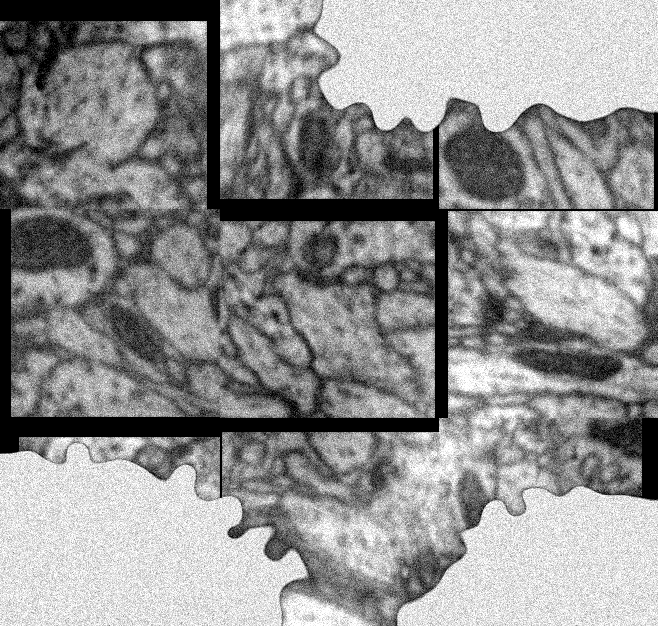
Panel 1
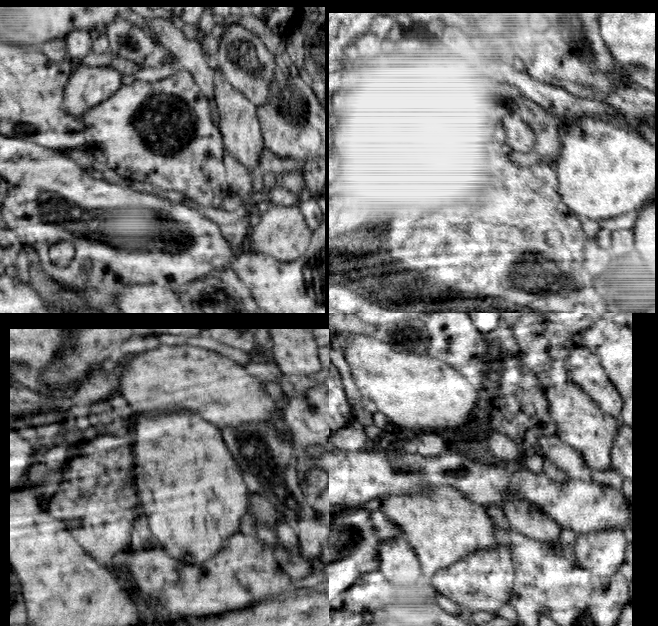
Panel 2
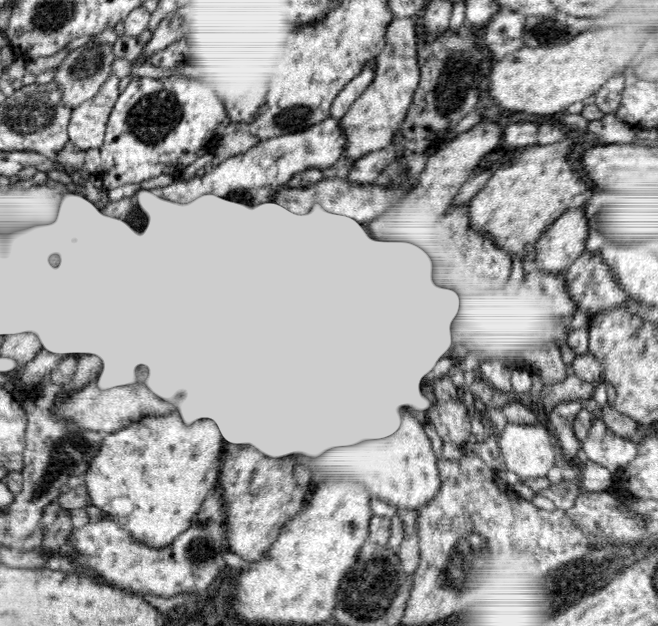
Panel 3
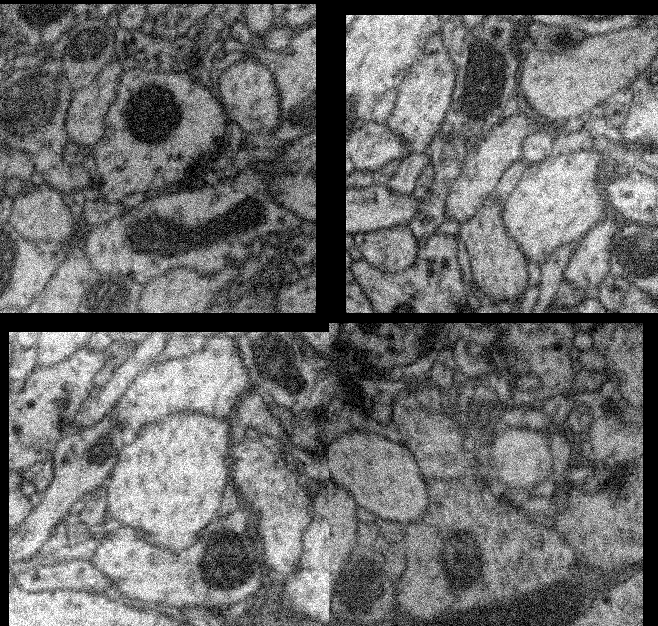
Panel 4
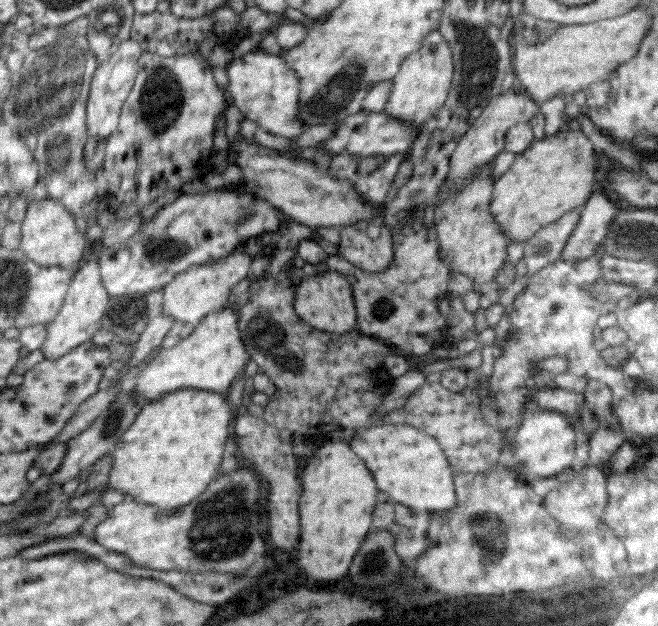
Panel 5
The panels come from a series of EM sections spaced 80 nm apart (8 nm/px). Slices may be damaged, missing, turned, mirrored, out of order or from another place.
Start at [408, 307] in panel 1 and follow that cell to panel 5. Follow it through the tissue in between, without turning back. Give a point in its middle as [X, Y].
[262, 86]

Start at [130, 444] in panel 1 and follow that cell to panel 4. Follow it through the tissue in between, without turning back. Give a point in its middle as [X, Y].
[383, 477]

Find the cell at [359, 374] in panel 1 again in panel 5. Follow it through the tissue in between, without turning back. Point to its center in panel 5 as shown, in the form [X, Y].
[391, 12]

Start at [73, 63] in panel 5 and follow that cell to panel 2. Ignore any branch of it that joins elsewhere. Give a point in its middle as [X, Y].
[294, 120]

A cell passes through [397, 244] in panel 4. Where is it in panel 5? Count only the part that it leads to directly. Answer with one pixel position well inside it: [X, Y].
[368, 246]

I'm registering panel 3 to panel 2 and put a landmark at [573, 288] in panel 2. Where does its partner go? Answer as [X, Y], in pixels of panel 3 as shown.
[428, 586]

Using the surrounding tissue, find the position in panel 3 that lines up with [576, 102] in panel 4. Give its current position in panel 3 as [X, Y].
[567, 92]

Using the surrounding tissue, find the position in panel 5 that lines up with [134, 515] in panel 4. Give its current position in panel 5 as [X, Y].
[128, 494]

